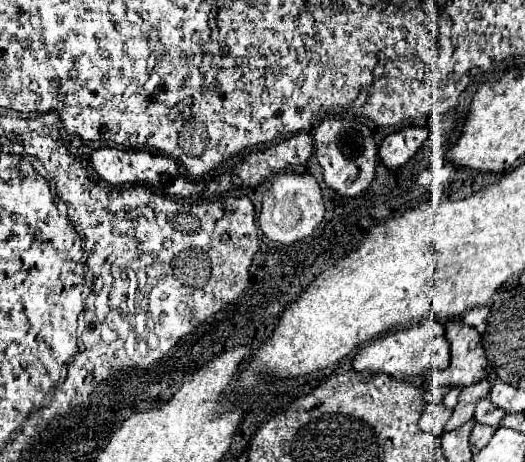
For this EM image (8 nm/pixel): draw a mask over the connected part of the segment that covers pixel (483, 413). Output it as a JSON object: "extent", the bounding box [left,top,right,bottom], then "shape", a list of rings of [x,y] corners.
{"extent":[474,398,504,428],"shape":[[[482,398],[476,406],[476,412],[474,412],[474,418],[480,424],[488,424],[488,426],[494,426],[494,428],[500,424],[502,416],[504,416],[504,412],[498,406],[494,406],[488,398]]]}

